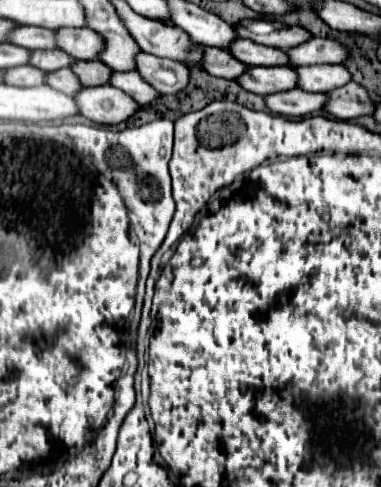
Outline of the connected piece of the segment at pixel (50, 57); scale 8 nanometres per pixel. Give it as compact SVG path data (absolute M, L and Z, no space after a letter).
M51 49L51 51L29 51L29 65L49 73L55 71L59 67L69 67L71 61L75 61L73 57L67 57L67 53L59 53L59 49Z

